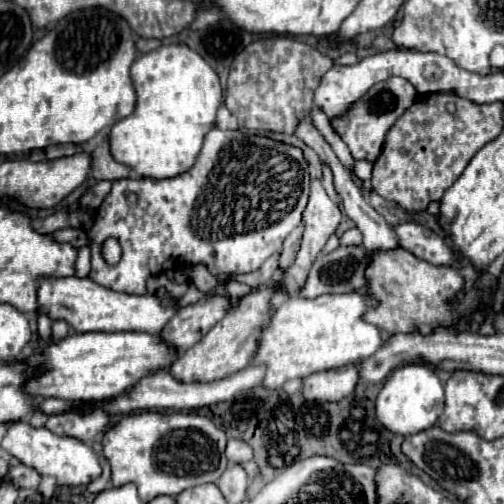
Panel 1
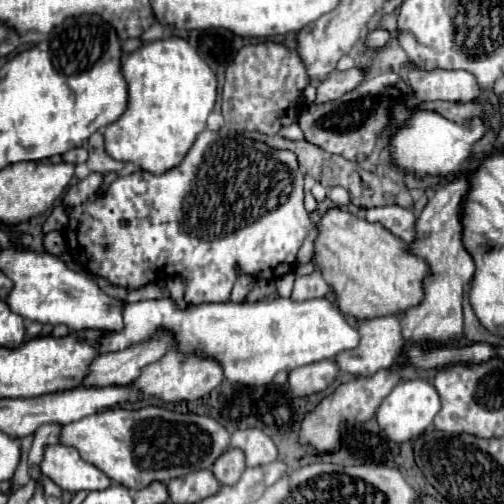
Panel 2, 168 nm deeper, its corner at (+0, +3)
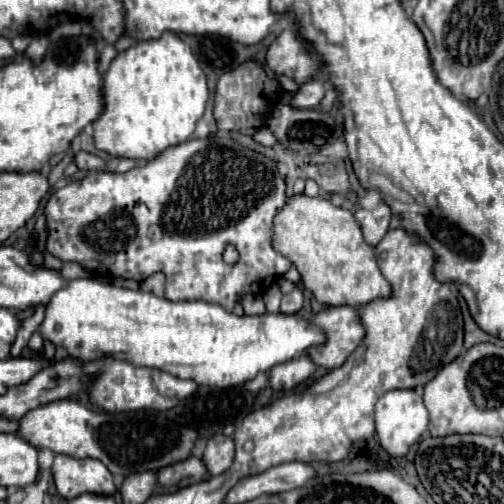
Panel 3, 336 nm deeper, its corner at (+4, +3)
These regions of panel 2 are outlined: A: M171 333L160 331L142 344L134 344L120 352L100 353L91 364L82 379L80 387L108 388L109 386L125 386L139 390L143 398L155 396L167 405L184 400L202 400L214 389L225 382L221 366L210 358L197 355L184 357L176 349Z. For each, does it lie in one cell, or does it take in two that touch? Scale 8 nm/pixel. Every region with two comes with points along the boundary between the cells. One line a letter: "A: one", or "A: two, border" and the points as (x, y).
A: two, border (174, 348), (167, 350), (155, 361), (147, 363), (128, 385)

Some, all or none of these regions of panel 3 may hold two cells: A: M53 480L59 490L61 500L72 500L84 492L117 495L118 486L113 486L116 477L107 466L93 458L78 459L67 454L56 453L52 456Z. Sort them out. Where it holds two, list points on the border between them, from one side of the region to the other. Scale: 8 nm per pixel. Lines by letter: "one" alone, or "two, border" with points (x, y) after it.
A: one

